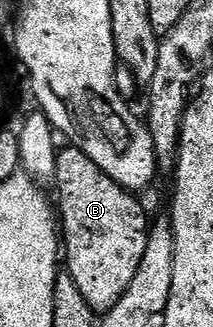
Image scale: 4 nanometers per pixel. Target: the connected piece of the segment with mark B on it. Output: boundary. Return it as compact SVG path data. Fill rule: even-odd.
M65 145L57 152L57 199L59 223L63 228L63 259L69 263L89 263L76 268L79 289L88 292L89 279L97 279L105 263L121 263L122 276L128 277L139 269L147 249L150 216L145 215L138 196L120 187L107 177L79 148Z

